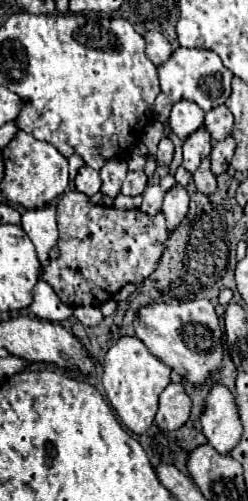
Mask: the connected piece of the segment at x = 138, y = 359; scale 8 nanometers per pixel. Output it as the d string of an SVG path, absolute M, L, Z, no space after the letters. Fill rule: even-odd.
M137 336L119 338L109 348L103 362L103 388L111 408L115 410L123 426L127 426L135 434L149 430L157 414L159 394L171 382L169 374L171 374L171 368L165 366L161 360L157 360Z

